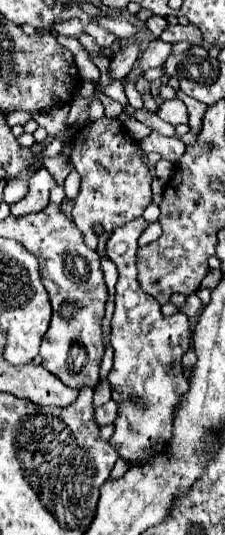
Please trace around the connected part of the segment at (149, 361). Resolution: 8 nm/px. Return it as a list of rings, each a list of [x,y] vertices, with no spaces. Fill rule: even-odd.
[[[134,218],[116,228],[106,244],[108,256],[120,272],[116,284],[116,312],[110,324],[114,366],[108,380],[112,384],[112,398],[118,402],[118,416],[114,420],[116,432],[110,438],[110,444],[128,462],[140,462],[140,458],[148,458],[166,448],[166,442],[172,436],[174,408],[188,390],[188,378],[182,374],[182,356],[190,348],[188,318],[186,314],[164,316],[160,312],[160,302],[150,294],[144,294],[136,278],[138,238],[146,226],[148,222],[144,218]]]

